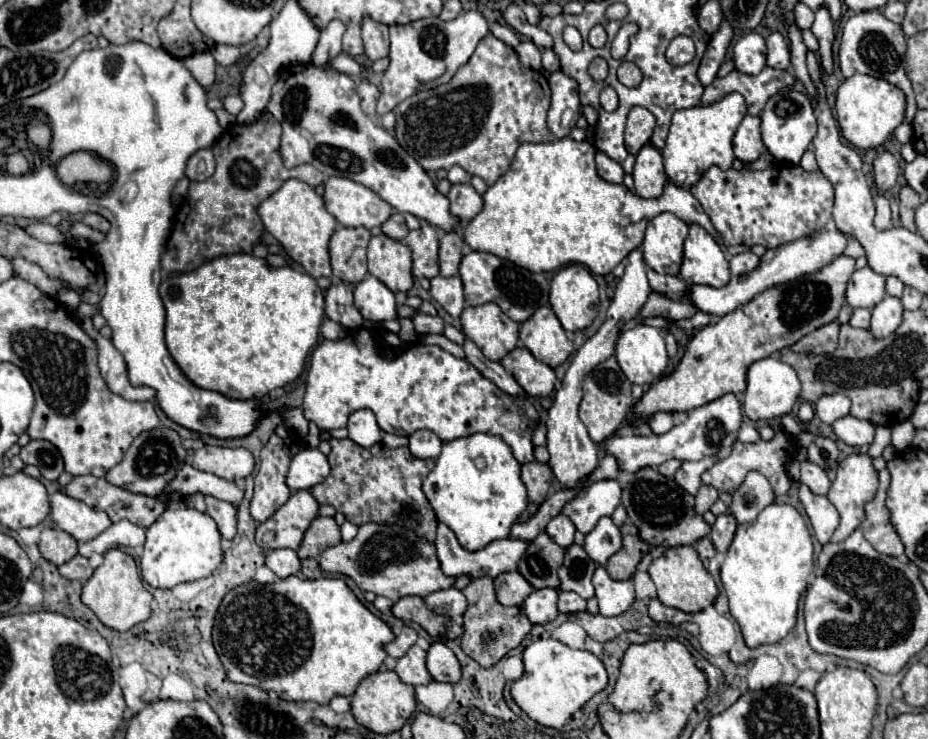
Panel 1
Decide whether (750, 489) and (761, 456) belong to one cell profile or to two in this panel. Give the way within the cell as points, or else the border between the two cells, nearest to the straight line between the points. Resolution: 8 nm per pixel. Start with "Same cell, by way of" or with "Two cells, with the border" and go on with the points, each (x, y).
Two cells, with the border (732, 495), (745, 481), (749, 472), (757, 471), (769, 480), (778, 499)

